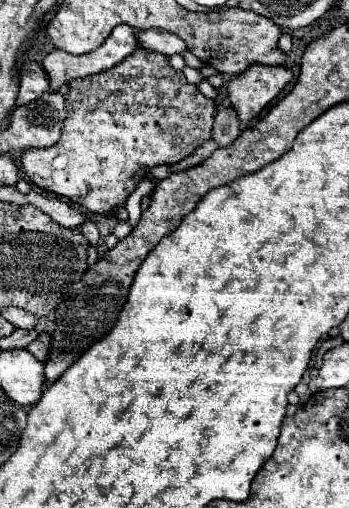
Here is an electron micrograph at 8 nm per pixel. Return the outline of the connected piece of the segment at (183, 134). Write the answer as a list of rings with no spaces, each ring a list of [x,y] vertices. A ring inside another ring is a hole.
[[[143,48],[138,49],[133,54],[128,56],[124,61],[116,66],[116,68],[110,68],[108,72],[100,72],[94,76],[88,76],[88,78],[80,78],[80,80],[72,80],[70,82],[70,92],[66,96],[66,106],[68,106],[68,116],[64,120],[64,128],[62,128],[62,136],[60,136],[60,142],[56,146],[50,146],[50,148],[44,148],[44,150],[26,150],[22,154],[22,170],[24,174],[30,178],[30,182],[46,192],[52,192],[56,196],[66,196],[70,198],[74,204],[78,202],[78,206],[82,206],[86,212],[90,214],[112,214],[116,212],[118,208],[124,208],[126,206],[126,198],[134,192],[134,188],[146,178],[148,170],[154,168],[154,166],[162,166],[162,164],[176,164],[180,162],[182,158],[190,156],[200,144],[204,144],[206,140],[212,138],[212,126],[214,126],[214,116],[216,116],[216,102],[206,98],[194,84],[188,84],[182,70],[174,70],[170,64],[168,64],[168,58],[162,56],[162,54],[156,54],[156,52],[146,52]]]

